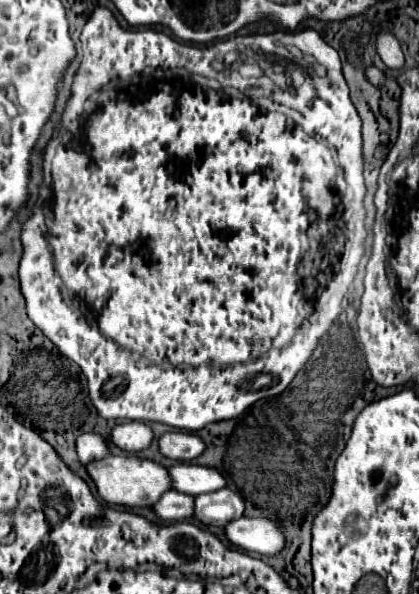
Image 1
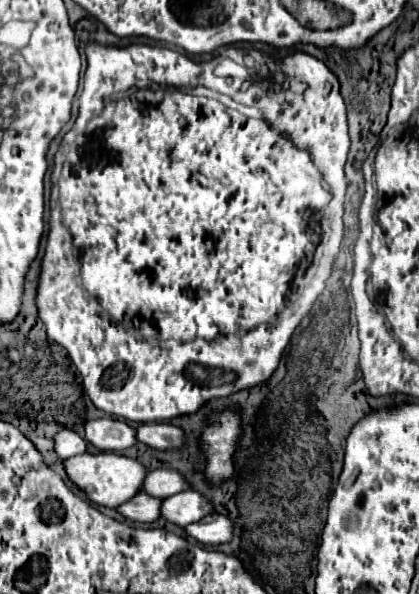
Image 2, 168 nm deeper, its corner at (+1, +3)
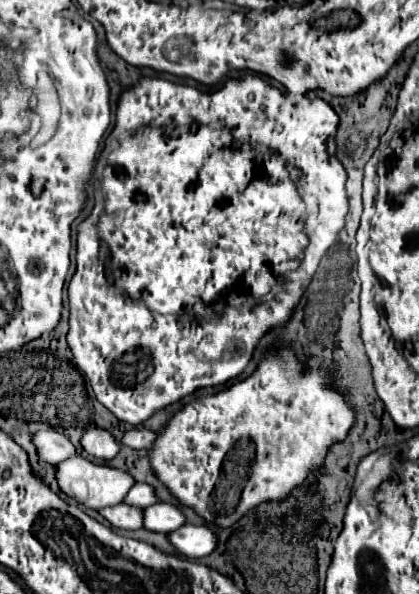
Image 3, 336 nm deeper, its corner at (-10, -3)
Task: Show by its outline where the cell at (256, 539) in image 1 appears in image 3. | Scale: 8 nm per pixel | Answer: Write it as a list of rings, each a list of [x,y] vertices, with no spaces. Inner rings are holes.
[[[185,524],[179,530],[171,532],[169,540],[173,542],[179,554],[189,556],[189,558],[209,556],[217,548],[217,536],[207,526]]]

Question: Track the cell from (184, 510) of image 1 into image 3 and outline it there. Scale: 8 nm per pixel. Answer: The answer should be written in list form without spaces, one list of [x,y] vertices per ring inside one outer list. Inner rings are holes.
[[[119,504],[119,506],[111,506],[111,508],[103,508],[101,516],[105,516],[115,528],[123,528],[123,530],[143,528],[143,510],[131,508],[131,504]]]

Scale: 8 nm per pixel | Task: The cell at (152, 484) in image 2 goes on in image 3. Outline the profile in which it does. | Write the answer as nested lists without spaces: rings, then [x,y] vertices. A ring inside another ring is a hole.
[[[135,484],[135,486],[131,488],[131,492],[127,494],[125,502],[127,502],[127,504],[137,502],[137,504],[131,504],[131,506],[147,508],[147,506],[151,506],[151,504],[157,504],[159,498],[157,498],[157,492],[155,492],[155,488],[153,488],[151,484]]]

